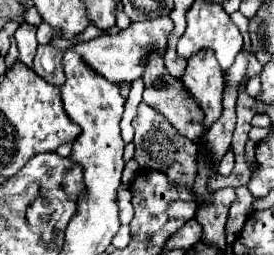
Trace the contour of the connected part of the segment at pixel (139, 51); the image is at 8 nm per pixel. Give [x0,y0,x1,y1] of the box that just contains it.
[73,16,173,82]

